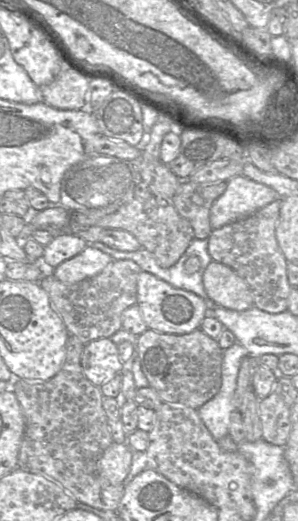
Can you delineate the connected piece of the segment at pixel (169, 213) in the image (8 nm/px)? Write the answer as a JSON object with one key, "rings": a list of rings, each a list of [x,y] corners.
{"rings":[[[152,197],[148,200],[133,199],[114,213],[103,217],[88,217],[80,212],[71,212],[73,224],[97,226],[104,229],[124,230],[131,233],[143,249],[152,253],[163,268],[173,266],[195,239],[190,223],[178,214],[171,201]]]}

